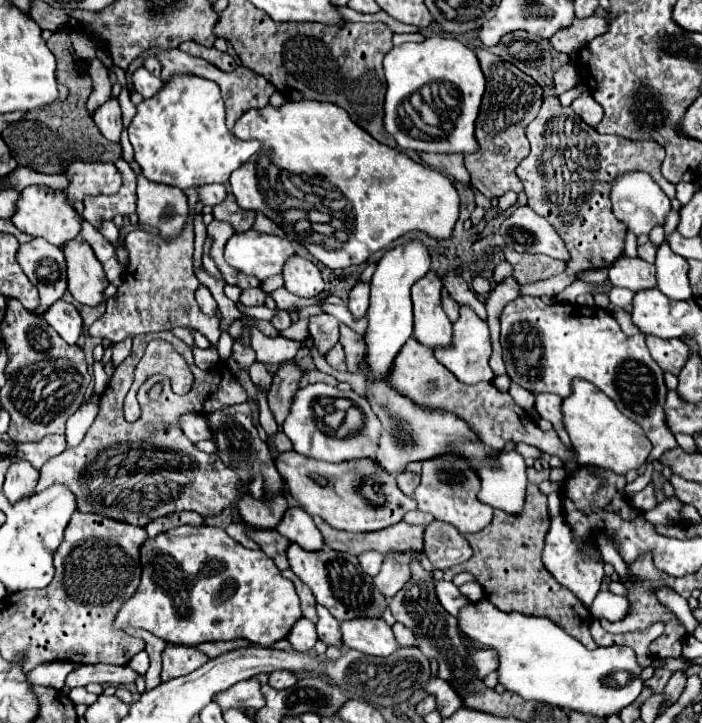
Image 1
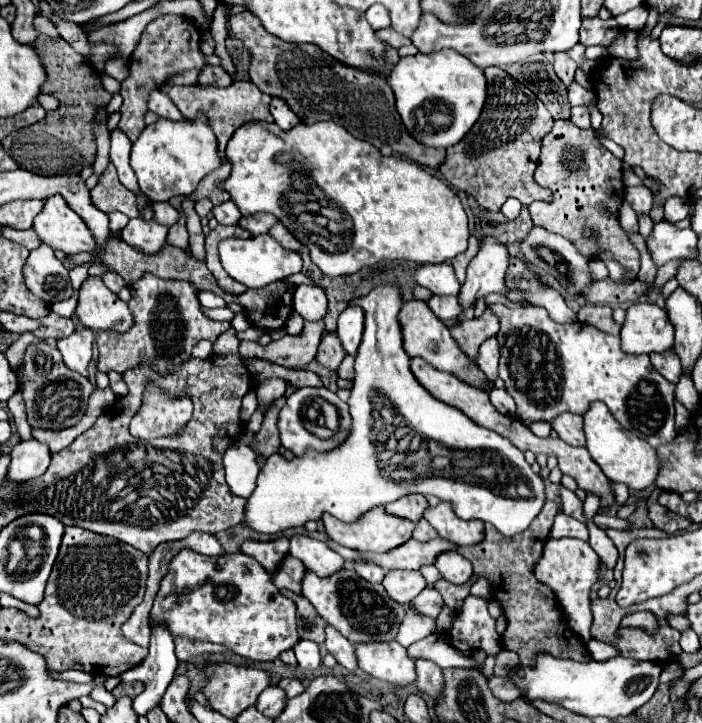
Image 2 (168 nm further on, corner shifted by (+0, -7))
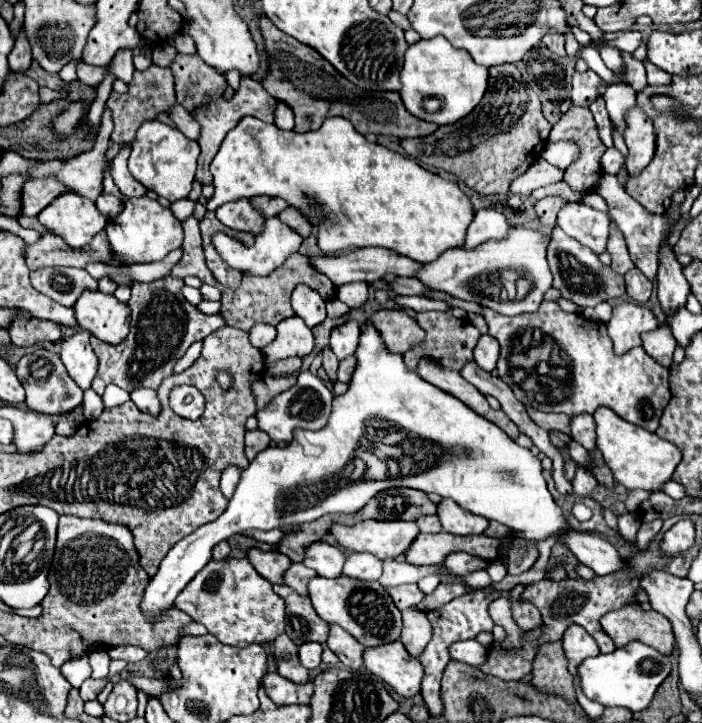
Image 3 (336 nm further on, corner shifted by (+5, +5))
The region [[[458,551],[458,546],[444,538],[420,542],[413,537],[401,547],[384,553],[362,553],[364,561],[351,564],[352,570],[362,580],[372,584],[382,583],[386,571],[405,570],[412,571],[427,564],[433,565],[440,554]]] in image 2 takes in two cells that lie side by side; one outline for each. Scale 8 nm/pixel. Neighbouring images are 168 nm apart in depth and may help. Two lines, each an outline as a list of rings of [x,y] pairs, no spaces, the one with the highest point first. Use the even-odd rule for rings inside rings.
[[[413,537],[401,547],[384,553],[362,553],[364,560],[381,566],[385,571],[405,570],[412,571],[427,564],[433,565],[440,554],[450,551],[458,551],[458,546],[444,538],[420,542]]]
[[[357,561],[351,564],[352,570],[362,580],[370,582],[372,584],[382,583],[383,578],[385,577],[386,571],[381,566],[377,566],[375,563],[369,563],[368,561]]]

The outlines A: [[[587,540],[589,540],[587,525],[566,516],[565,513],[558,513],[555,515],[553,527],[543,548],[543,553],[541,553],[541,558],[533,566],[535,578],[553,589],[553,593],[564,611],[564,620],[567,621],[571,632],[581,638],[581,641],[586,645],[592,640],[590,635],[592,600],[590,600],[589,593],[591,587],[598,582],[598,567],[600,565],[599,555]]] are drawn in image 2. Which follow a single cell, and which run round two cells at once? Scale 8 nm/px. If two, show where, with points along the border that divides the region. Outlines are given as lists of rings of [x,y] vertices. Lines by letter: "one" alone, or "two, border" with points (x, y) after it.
A: two, border (549, 539), (575, 537), (586, 541)

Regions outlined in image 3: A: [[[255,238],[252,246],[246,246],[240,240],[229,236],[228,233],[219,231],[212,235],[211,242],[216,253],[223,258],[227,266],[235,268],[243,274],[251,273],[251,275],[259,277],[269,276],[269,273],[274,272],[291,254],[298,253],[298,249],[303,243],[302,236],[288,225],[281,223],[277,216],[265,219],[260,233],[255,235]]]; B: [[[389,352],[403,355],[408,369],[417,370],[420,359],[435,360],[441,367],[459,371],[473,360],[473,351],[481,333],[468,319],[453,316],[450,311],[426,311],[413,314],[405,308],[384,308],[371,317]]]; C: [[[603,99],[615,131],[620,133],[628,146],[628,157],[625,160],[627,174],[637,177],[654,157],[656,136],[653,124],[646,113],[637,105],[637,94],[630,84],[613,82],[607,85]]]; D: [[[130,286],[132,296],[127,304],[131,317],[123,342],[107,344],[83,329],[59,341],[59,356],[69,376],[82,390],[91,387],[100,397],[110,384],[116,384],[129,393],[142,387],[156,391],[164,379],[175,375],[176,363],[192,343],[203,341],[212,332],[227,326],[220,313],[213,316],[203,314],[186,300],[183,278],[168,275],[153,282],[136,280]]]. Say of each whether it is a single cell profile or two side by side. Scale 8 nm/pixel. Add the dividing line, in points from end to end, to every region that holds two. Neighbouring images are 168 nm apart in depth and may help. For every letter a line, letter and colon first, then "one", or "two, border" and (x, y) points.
A: one
B: two, border (414, 314), (416, 322), (424, 331), (424, 337), (414, 347), (402, 354)
C: two, border (636, 105), (624, 115), (625, 126), (623, 136)
D: two, border (91, 335), (89, 343), (97, 362), (91, 386)

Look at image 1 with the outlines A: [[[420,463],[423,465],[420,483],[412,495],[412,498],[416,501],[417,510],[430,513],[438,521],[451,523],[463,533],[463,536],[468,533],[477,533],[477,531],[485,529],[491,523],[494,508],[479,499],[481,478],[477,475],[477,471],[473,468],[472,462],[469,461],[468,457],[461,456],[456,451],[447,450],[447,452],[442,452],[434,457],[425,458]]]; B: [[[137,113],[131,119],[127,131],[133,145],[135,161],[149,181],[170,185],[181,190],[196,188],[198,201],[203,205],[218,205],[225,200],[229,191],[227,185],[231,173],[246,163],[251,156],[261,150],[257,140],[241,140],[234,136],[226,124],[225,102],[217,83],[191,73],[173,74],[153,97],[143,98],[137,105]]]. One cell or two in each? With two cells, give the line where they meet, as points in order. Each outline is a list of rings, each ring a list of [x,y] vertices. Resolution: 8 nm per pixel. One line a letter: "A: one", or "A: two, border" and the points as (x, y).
A: one
B: two, border (226, 185), (223, 183), (205, 183), (200, 184), (196, 188)

